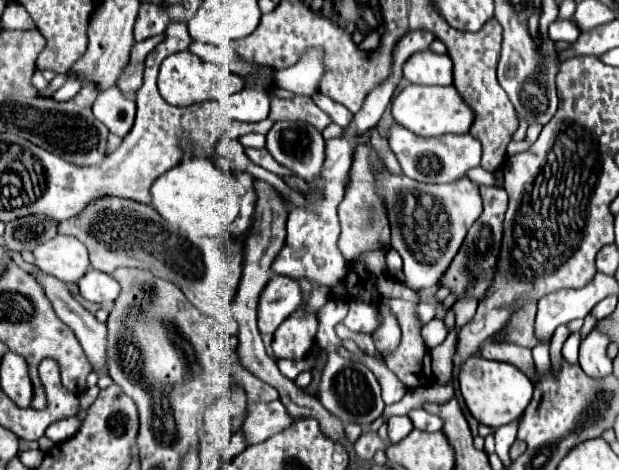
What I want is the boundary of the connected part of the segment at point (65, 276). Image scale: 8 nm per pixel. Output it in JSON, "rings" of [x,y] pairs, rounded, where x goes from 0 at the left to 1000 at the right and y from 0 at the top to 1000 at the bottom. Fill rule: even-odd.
{"rings":[[[87,502],[84,511],[61,519],[55,532],[58,566],[100,600],[126,600],[142,574],[142,532],[110,502]]]}

